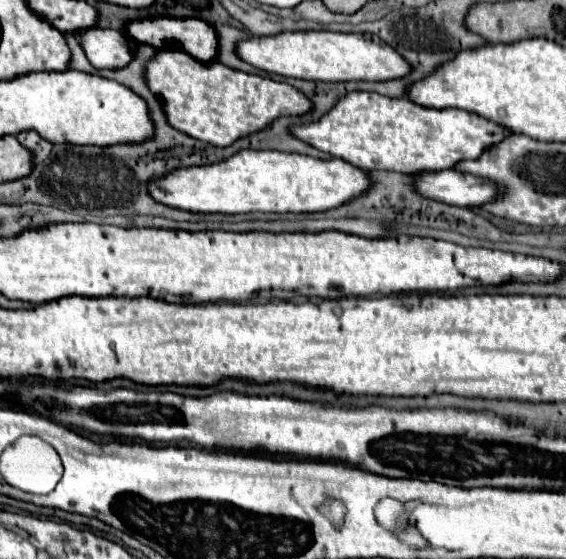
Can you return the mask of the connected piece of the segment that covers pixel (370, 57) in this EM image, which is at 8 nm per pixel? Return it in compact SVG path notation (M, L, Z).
M281 32L267 38L249 38L239 42L237 54L251 66L265 70L269 74L279 74L285 78L303 80L323 80L323 82L387 82L403 78L411 72L409 62L397 54L389 44L381 42L373 34L343 34L343 32Z

